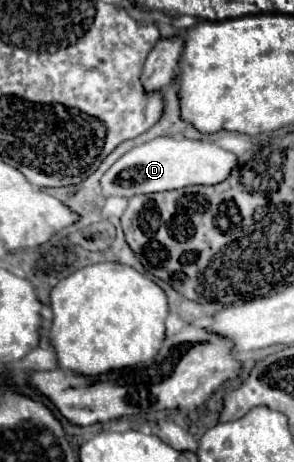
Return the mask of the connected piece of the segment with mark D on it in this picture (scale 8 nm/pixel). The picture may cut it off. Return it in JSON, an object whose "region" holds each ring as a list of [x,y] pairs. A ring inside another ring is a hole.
{"region":[[[155,137],[139,147],[133,147],[119,157],[109,171],[101,177],[101,189],[105,197],[135,197],[155,191],[171,191],[187,185],[215,185],[221,183],[237,157],[209,141],[193,141],[185,137]]]}

